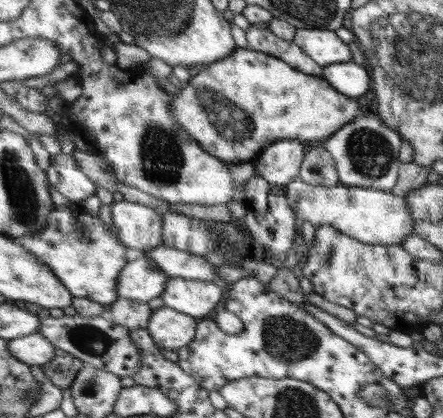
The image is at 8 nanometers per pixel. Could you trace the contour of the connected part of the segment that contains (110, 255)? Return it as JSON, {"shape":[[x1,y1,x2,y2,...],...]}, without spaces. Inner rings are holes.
{"shape":[[70,208,62,210,54,209,47,216,46,228,31,234,29,237,20,237,16,240,26,250,31,251,40,259,40,262,45,262,46,266,50,266,54,271,56,278,67,287,71,293,78,298,92,299,94,302,104,304,112,304,118,297,118,278,123,268,126,266,126,249,127,246,121,241,114,238,115,232,108,232,106,224,102,224,98,217,91,214,78,214,72,216]]}

